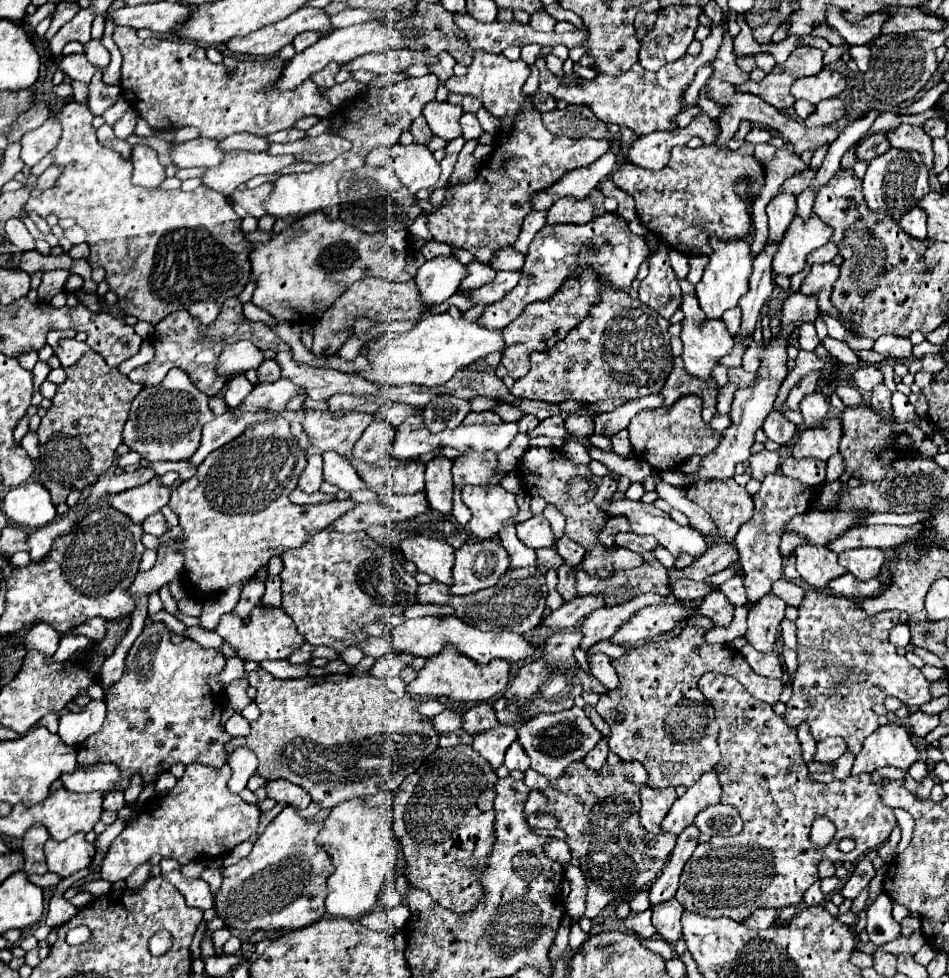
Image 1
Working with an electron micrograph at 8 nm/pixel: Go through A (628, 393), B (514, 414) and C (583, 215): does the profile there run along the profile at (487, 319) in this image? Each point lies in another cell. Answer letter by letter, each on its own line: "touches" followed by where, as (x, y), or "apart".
A: touches (614, 286)
B: apart
C: touches (570, 223)

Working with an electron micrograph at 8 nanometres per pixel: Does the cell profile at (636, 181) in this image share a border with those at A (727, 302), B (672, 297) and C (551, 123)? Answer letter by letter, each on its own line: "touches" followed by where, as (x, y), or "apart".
A: touches (725, 239)
B: touches (660, 239)
C: apart

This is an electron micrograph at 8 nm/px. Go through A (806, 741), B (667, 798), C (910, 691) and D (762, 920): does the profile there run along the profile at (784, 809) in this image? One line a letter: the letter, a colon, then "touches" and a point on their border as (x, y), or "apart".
A: touches (801, 747)
B: apart
C: touches (788, 724)
D: touches (759, 908)

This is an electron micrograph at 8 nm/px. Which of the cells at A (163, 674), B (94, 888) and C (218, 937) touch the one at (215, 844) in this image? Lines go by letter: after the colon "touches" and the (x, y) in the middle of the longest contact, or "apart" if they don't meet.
A: touches (207, 765)
B: touches (104, 879)
C: apart

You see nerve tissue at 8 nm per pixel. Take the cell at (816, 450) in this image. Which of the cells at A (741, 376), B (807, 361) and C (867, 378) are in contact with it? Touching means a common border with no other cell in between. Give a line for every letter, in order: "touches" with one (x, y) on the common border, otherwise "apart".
A: apart
B: apart
C: apart

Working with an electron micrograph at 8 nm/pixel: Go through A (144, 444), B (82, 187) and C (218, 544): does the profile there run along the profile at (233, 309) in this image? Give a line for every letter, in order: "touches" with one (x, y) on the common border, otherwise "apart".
A: touches (188, 378)
B: touches (196, 316)
C: apart

